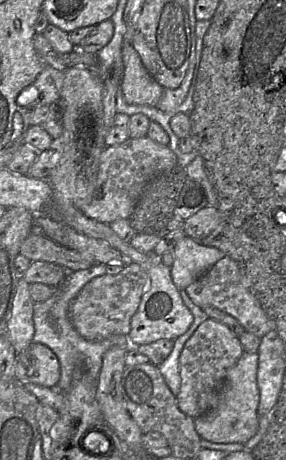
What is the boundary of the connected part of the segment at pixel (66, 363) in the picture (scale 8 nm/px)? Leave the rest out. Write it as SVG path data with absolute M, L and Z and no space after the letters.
M95 264L87 269L68 272L49 299L34 303L35 332L32 342L45 345L56 354L60 364L60 380L56 389L63 393L69 390L76 376L81 373L84 373L87 379L94 379L98 383L102 359L106 351L113 346L123 346L128 349L131 347L128 336L125 335L115 335L99 341L87 340L78 334L69 319L68 310L72 300L90 280L102 275L105 275L105 264Z

